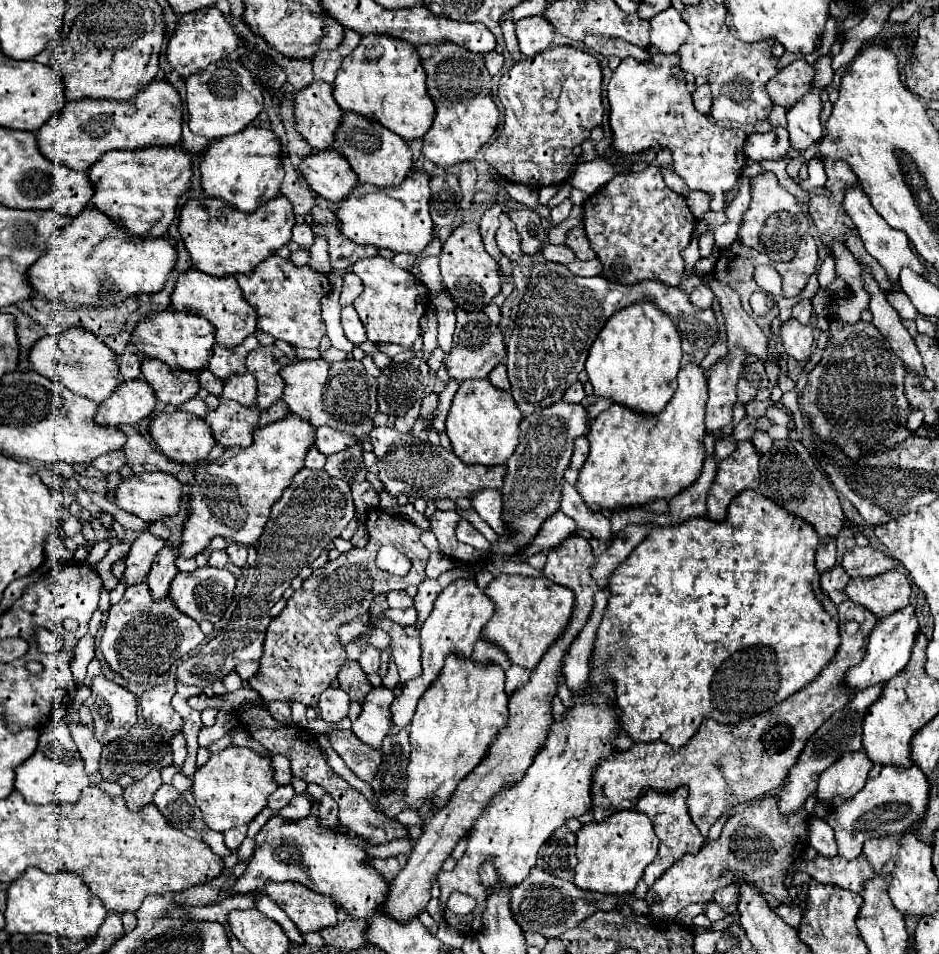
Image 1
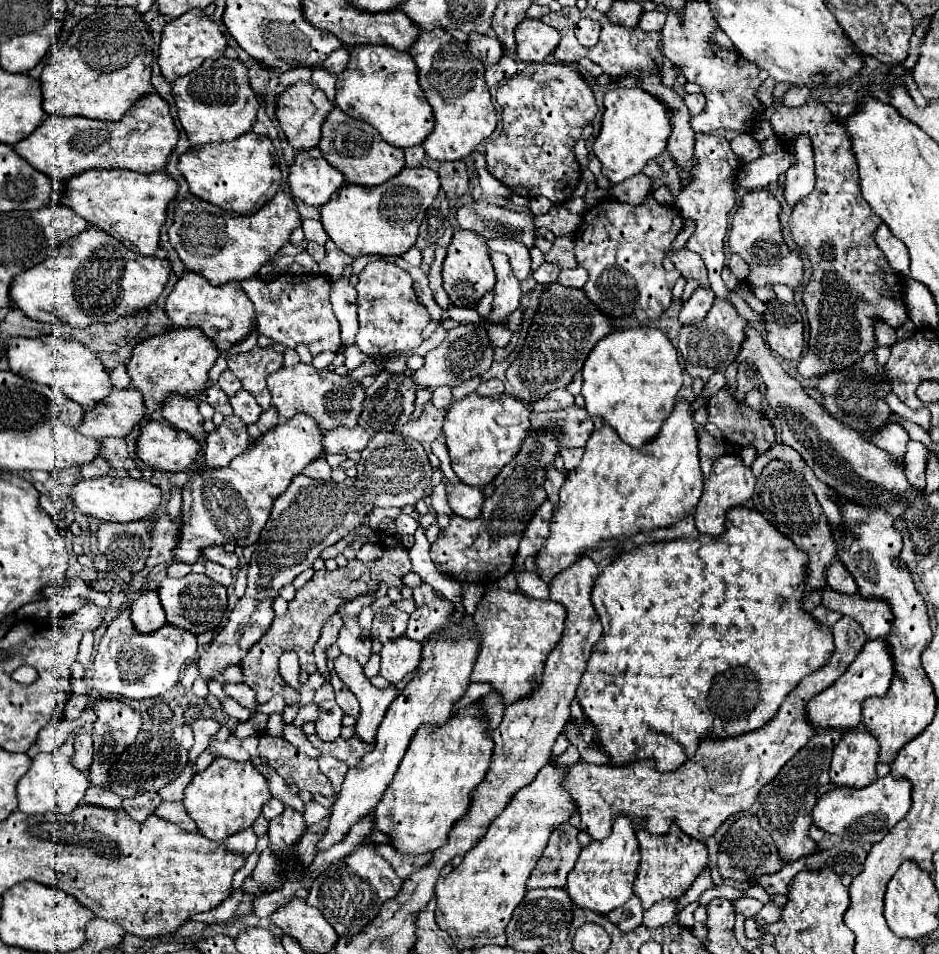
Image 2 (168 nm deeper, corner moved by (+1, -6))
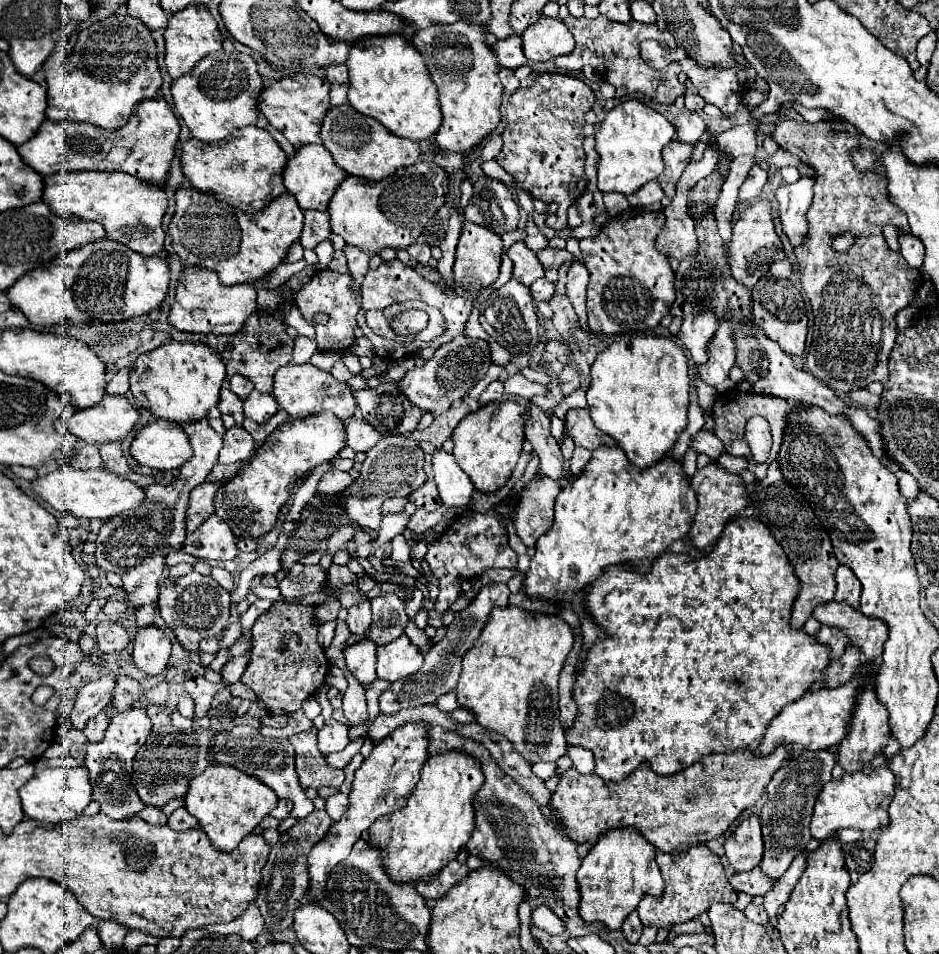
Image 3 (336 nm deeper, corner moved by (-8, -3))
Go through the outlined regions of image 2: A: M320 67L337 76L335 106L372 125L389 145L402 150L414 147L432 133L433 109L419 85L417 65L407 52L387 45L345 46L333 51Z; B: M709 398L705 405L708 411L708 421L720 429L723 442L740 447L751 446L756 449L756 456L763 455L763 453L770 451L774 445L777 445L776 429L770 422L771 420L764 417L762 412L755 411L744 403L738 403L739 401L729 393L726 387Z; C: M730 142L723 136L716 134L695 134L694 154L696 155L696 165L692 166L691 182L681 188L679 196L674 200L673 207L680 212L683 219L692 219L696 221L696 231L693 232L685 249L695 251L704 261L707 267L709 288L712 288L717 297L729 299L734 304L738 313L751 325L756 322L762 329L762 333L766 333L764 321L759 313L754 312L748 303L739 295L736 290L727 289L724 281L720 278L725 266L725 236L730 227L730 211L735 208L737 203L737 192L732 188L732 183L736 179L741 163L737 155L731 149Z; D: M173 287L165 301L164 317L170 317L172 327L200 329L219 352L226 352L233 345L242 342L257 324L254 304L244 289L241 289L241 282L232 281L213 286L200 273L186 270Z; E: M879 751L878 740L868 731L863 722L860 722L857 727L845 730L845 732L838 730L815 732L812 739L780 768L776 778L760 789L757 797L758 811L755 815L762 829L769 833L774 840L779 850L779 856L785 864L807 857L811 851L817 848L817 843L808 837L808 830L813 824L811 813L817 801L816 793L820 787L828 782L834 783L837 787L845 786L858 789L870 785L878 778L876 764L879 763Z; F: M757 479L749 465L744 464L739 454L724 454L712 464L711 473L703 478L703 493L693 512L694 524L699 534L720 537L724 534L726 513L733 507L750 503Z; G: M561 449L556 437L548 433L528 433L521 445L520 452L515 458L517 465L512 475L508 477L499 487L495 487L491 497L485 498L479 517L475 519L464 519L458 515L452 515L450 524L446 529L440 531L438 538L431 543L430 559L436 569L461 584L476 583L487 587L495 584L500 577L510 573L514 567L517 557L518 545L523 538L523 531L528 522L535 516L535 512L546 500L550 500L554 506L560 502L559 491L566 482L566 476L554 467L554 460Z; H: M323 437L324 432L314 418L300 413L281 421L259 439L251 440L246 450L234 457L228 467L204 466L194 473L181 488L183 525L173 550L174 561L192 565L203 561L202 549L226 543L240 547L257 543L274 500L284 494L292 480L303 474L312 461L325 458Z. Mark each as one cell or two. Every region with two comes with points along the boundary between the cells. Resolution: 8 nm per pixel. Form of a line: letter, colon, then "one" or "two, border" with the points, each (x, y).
A: two, border (348, 48), (345, 67), (337, 76)
B: one
C: one
D: one
E: two, border (843, 732), (839, 741), (832, 749), (828, 767), (830, 781)
F: one
G: two, border (553, 464), (550, 463), (544, 469), (543, 489), (547, 499)
H: one

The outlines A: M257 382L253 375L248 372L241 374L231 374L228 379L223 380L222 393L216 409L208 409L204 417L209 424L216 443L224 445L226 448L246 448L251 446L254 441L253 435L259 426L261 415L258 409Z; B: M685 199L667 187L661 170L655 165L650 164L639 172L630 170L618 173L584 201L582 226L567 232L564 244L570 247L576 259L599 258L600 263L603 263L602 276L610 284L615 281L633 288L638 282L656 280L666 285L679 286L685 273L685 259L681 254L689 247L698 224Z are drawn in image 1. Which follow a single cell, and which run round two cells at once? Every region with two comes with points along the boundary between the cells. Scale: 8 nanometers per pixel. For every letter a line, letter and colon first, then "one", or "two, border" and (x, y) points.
A: two, border (220, 398), (232, 399), (242, 405), (255, 405)
B: two, border (582, 225), (589, 245), (597, 257)

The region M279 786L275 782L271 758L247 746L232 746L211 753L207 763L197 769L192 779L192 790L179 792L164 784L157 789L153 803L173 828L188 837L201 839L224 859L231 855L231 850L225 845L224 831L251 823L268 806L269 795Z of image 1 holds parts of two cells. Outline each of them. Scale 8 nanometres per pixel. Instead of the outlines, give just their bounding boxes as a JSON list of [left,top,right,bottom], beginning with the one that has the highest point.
[[192,747,280,833],[153,784,231,859]]

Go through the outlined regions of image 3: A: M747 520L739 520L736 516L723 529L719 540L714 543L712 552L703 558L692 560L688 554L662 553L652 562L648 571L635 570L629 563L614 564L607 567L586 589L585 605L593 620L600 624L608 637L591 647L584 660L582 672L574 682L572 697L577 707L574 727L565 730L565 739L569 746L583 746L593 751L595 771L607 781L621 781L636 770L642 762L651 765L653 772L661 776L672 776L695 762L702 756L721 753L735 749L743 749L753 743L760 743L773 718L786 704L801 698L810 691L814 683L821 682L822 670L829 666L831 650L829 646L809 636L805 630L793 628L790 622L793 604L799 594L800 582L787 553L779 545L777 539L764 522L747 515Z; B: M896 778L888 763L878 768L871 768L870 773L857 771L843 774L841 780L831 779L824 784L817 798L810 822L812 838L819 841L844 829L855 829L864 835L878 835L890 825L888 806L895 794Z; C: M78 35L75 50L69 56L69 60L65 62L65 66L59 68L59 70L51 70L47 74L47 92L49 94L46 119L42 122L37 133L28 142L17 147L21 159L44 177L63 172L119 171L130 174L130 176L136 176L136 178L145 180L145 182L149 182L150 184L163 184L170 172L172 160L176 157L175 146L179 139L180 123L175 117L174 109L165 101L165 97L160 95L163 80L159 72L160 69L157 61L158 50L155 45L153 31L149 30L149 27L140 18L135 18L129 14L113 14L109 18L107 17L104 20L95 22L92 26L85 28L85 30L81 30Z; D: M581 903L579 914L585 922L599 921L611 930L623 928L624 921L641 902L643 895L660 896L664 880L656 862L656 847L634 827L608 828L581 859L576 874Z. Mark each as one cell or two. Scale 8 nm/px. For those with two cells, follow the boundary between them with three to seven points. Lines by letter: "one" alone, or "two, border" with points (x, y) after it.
A: one
B: one
C: two, border (159, 95), (145, 99), (124, 124), (115, 129), (82, 121), (46, 119)
D: one

